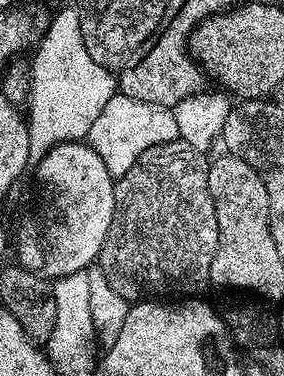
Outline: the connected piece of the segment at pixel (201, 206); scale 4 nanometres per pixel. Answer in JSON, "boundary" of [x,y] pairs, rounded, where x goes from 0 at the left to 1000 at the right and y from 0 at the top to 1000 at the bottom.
{"boundary":[[[623,370],[500,402],[486,434],[472,434],[444,465],[405,473],[398,588],[352,668],[345,710],[373,731],[387,763],[454,806],[504,803],[514,785],[549,795],[588,793],[577,790],[588,779],[704,785],[715,769],[736,766],[732,702],[768,668],[768,582],[739,519],[736,436],[715,404]]]}

